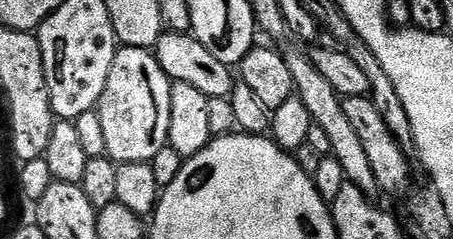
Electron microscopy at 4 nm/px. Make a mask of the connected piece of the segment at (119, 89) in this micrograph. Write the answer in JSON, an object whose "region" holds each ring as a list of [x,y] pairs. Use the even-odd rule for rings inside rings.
{"region":[[[118,46],[115,65],[111,65],[111,77],[107,77],[107,89],[103,89],[99,104],[105,155],[114,163],[152,163],[155,153],[169,146],[173,84],[150,48]]]}

